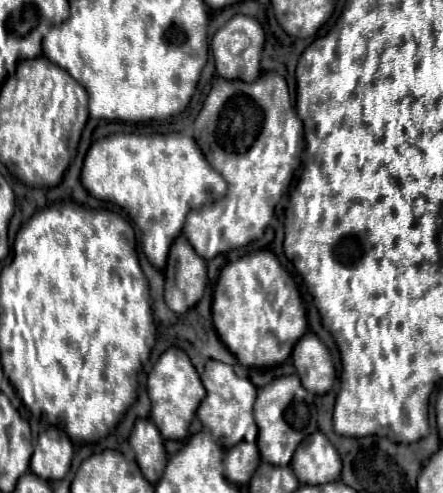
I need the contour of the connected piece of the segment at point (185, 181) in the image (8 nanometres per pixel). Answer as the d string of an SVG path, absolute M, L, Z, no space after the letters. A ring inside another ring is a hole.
M179 132L118 133L93 142L83 162L81 182L91 196L113 202L129 214L141 230L147 260L159 270L165 268L169 246L181 234L187 214L227 194L225 180L211 168L195 138Z

